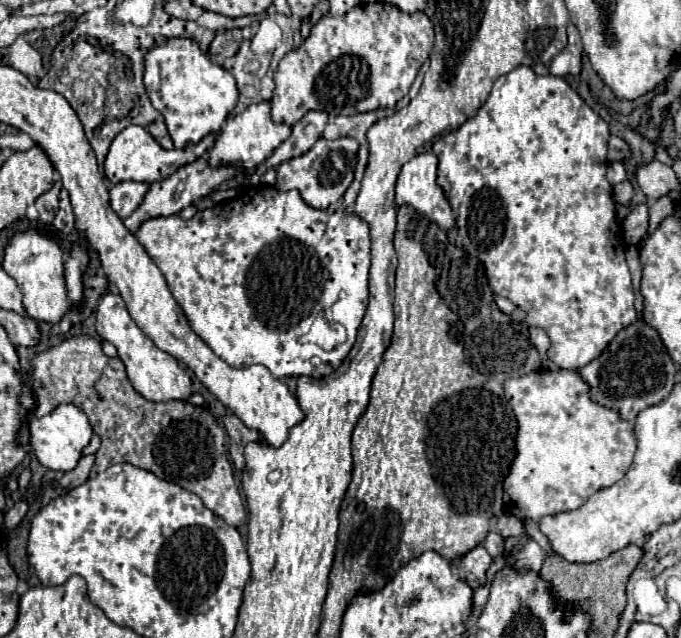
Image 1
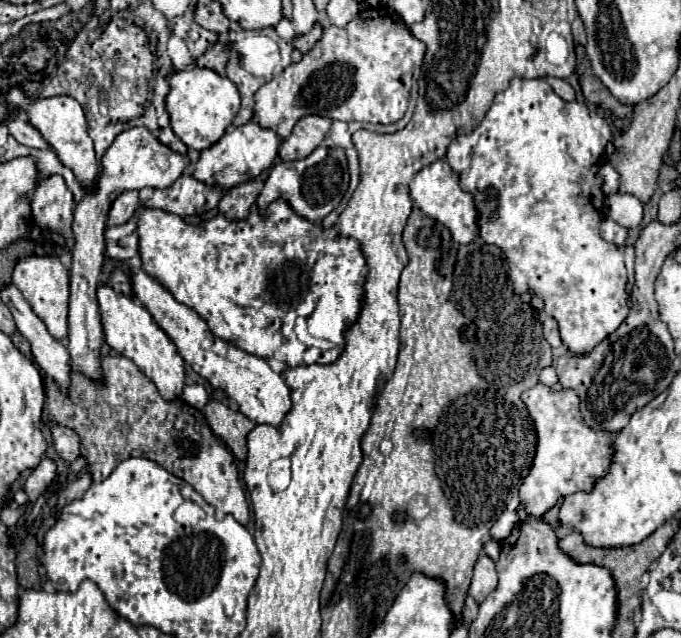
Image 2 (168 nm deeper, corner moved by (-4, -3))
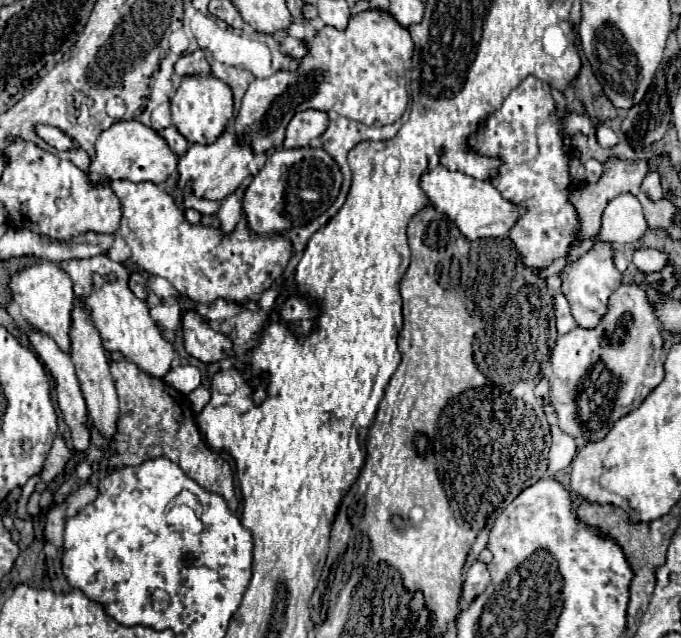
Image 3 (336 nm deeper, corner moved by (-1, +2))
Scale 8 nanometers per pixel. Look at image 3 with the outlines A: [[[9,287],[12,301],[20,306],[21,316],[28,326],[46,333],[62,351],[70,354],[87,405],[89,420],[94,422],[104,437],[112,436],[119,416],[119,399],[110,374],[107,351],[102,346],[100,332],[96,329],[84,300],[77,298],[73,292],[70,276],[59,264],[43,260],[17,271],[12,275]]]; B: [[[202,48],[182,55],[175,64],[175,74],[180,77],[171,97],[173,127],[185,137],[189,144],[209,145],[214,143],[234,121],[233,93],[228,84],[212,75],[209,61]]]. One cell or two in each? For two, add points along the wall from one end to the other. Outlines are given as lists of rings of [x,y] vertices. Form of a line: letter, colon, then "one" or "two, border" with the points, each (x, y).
A: two, border (76, 297), (73, 300), (73, 307), (70, 313), (71, 323), (68, 332), (69, 352)
B: two, border (210, 72), (186, 74), (180, 77)

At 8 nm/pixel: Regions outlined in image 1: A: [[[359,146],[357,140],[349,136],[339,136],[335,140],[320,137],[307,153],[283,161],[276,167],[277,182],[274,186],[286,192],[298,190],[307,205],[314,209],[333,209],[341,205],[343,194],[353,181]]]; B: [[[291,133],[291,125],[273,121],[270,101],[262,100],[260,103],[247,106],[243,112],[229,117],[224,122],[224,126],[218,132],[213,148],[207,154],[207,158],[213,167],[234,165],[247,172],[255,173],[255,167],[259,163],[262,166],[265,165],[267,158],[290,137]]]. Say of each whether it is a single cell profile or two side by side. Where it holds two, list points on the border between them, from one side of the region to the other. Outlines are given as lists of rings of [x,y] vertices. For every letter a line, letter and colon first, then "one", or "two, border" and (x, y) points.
A: one
B: one

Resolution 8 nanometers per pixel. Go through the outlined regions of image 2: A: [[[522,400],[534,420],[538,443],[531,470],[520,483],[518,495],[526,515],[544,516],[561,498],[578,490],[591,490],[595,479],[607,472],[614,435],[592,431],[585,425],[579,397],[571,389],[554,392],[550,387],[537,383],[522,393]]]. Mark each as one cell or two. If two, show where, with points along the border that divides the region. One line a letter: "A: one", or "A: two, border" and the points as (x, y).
A: one

